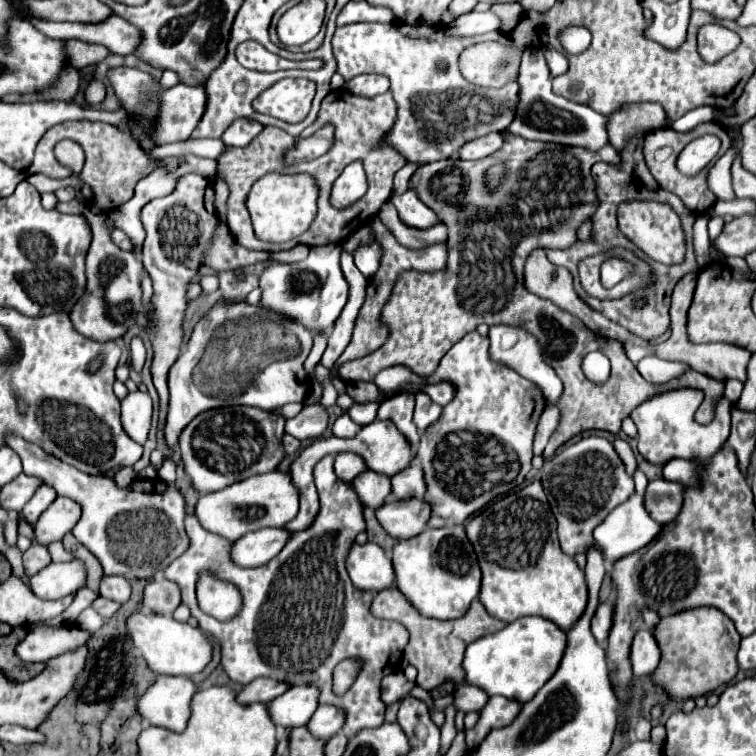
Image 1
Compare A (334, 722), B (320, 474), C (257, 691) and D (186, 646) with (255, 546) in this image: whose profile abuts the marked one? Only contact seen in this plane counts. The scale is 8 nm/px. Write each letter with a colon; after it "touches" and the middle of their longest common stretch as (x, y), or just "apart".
A: apart
B: touches (258, 565)
C: apart
D: apart

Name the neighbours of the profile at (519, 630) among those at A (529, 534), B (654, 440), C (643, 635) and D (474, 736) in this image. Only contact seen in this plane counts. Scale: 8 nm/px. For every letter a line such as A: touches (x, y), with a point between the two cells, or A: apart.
A: touches (541, 617)
B: apart
C: apart
D: touches (506, 697)

